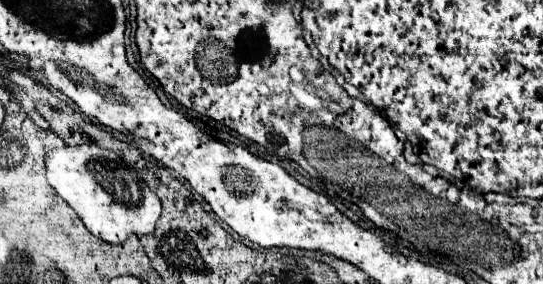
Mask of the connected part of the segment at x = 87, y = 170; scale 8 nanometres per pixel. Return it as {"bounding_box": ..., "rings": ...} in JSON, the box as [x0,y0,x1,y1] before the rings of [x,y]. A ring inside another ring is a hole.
{"bounding_box":[45,146,161,244],"rings":[[[65,146],[65,148],[55,148],[47,154],[45,160],[47,166],[47,180],[55,188],[55,192],[69,202],[69,206],[79,214],[83,224],[91,234],[101,238],[107,244],[121,244],[129,236],[143,236],[151,234],[155,230],[155,222],[161,216],[161,202],[153,190],[139,178],[137,172],[133,172],[117,154],[103,150],[99,146]]]}

